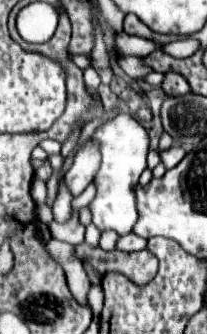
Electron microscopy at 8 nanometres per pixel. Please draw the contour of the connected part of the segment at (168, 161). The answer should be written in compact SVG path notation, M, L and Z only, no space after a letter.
M172 145L172 147L166 149L166 151L160 151L160 159L162 159L162 163L166 165L166 169L176 167L176 165L182 161L184 155L186 155L186 151L184 151L182 147L176 147L176 145Z

